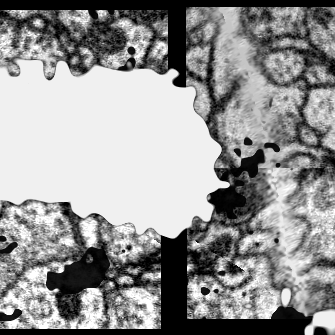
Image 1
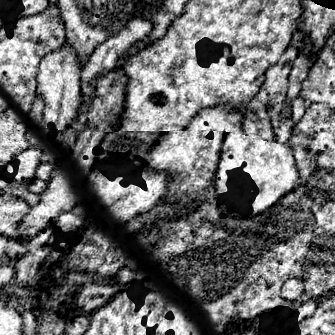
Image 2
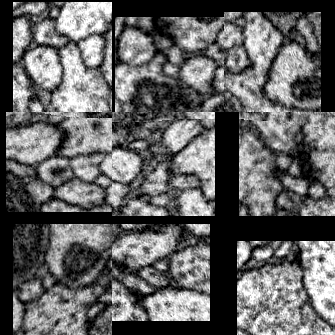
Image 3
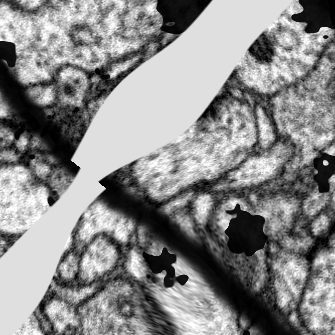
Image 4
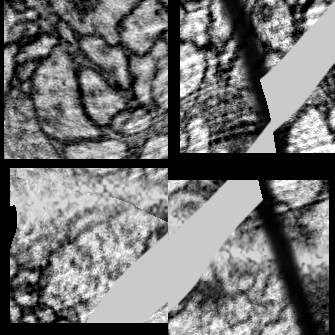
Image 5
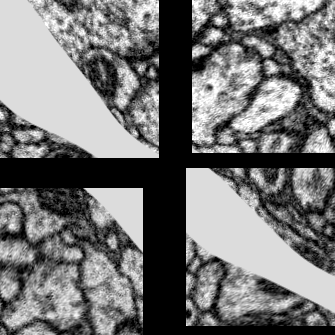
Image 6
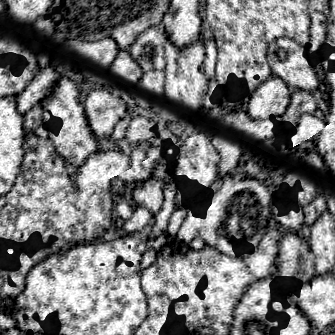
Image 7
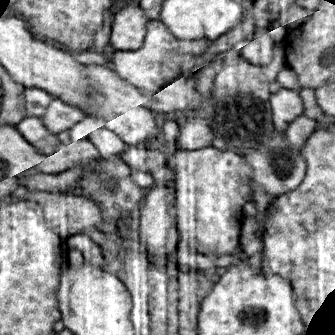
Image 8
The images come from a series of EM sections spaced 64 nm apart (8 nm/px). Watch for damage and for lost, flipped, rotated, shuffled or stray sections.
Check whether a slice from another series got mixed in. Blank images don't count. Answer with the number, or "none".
2

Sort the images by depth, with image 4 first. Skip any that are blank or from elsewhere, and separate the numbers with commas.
4, 1, 8, 6, 3, 7, 5

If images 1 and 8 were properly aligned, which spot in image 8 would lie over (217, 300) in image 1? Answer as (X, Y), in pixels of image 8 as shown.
(306, 201)

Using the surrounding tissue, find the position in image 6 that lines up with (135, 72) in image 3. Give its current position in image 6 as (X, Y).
(30, 214)

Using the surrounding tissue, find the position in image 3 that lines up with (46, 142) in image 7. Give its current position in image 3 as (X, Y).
(171, 262)

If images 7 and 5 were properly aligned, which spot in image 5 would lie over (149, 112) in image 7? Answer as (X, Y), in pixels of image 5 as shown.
(150, 102)

